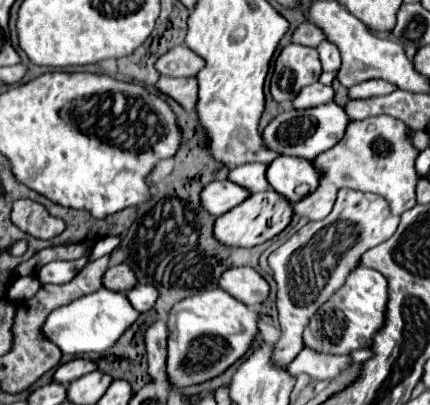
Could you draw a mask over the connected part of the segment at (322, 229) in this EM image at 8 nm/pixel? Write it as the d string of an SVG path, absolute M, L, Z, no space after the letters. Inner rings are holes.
M344 188L338 192L338 200L328 218L308 222L286 244L270 254L268 264L278 284L276 306L282 328L282 336L272 350L272 362L278 368L288 368L288 364L298 356L304 348L302 330L308 320L344 284L360 256L396 232L398 222L400 218L388 210L388 204L384 204L384 198L378 198L378 194Z

